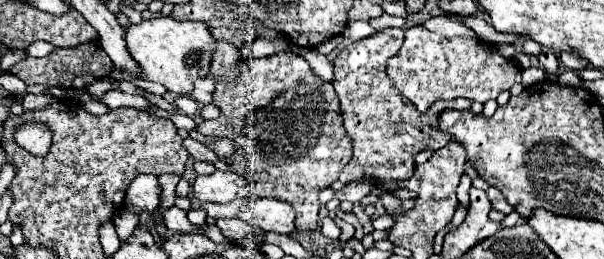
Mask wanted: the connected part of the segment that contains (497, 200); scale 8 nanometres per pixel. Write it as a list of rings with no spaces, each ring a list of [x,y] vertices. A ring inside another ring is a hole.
[[[490,187],[486,193],[488,193],[488,199],[490,199],[490,203],[492,203],[492,207],[494,207],[496,211],[500,211],[500,213],[504,213],[504,215],[508,215],[508,213],[514,211],[514,207],[510,207],[510,205],[506,203],[504,195],[502,195],[496,187]]]

